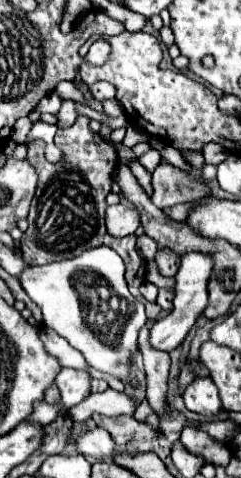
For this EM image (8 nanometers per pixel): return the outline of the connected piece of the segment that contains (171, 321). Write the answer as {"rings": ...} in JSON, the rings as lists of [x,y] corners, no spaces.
{"rings":[[[187,253],[181,259],[181,267],[175,275],[175,301],[173,301],[173,311],[171,315],[165,315],[161,319],[157,319],[149,331],[149,345],[153,349],[159,351],[173,351],[175,347],[181,345],[181,341],[185,339],[185,335],[189,333],[189,329],[195,325],[197,317],[203,313],[203,309],[207,307],[207,281],[213,269],[213,259],[205,253]]]}

